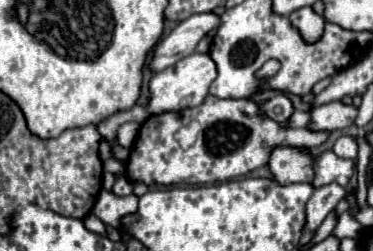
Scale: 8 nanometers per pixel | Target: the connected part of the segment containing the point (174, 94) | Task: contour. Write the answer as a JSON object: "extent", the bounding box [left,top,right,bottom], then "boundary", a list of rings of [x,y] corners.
{"extent":[146,53,216,115],"boundary":[[[208,53],[186,55],[186,59],[180,59],[178,63],[174,63],[166,71],[156,73],[150,79],[150,83],[148,83],[150,99],[148,99],[146,111],[150,115],[160,115],[166,111],[182,111],[188,107],[198,107],[200,103],[204,103],[204,99],[208,95],[208,87],[214,81],[214,75],[216,75],[216,67]]]}

